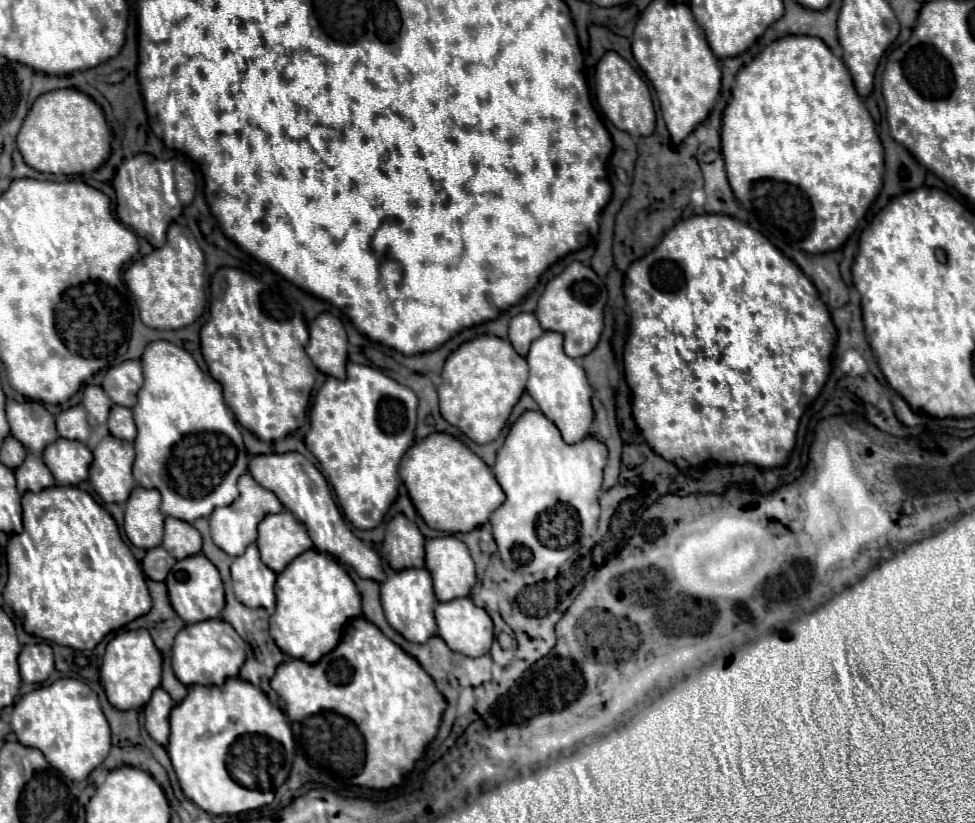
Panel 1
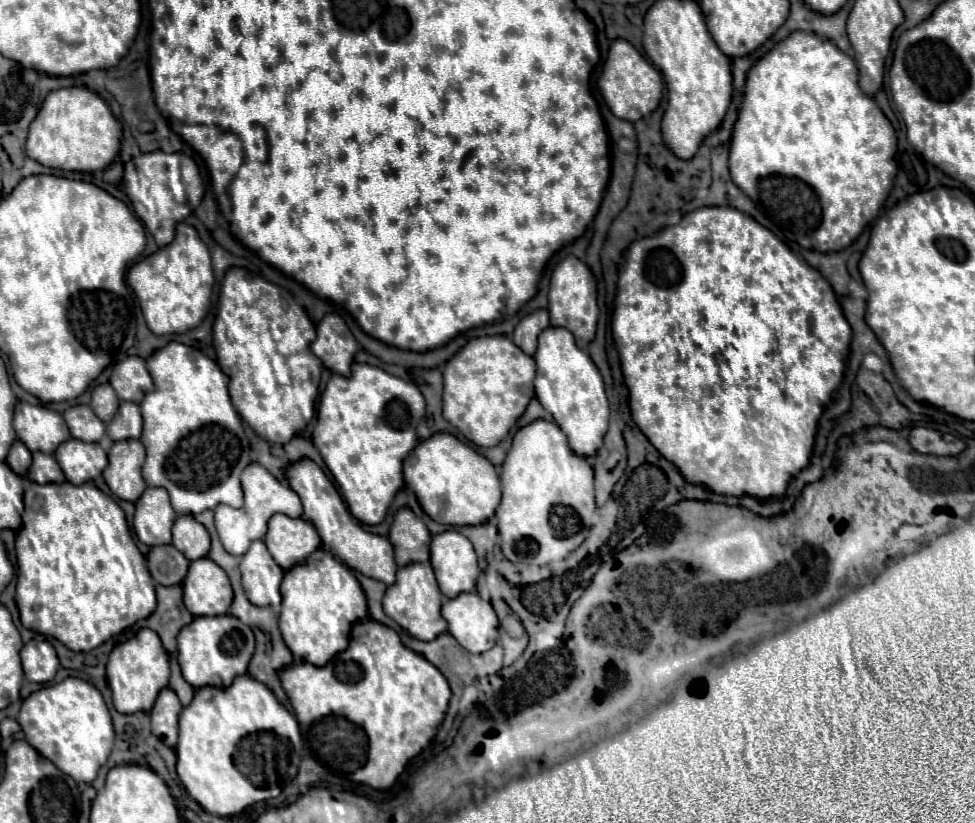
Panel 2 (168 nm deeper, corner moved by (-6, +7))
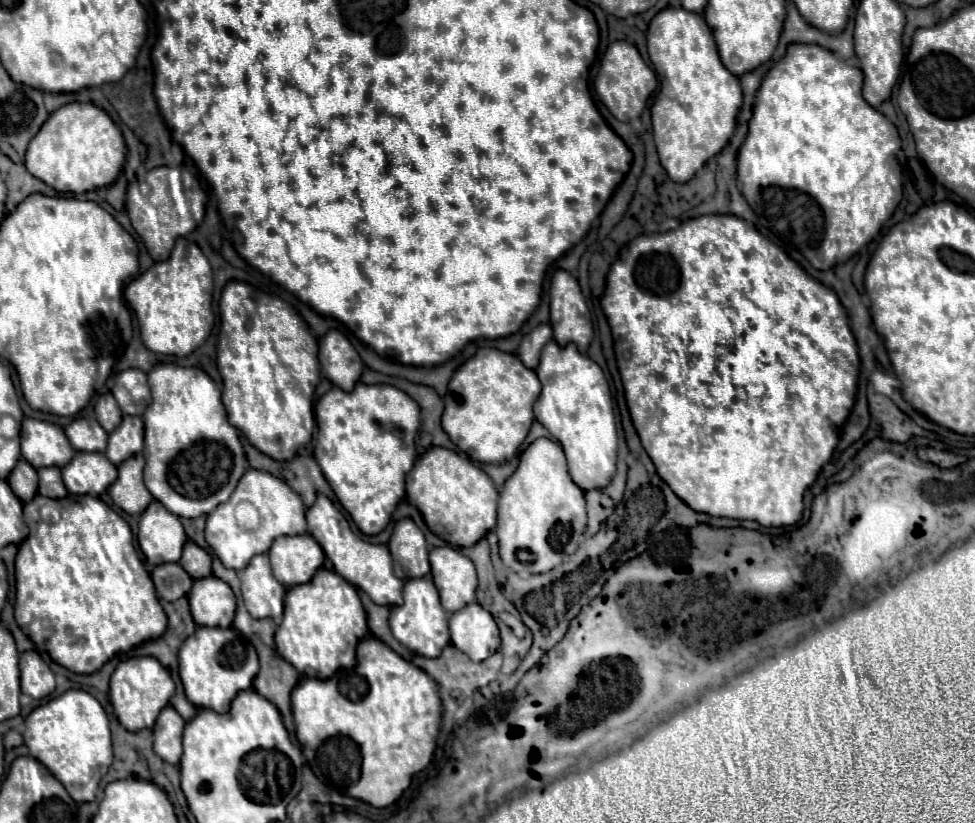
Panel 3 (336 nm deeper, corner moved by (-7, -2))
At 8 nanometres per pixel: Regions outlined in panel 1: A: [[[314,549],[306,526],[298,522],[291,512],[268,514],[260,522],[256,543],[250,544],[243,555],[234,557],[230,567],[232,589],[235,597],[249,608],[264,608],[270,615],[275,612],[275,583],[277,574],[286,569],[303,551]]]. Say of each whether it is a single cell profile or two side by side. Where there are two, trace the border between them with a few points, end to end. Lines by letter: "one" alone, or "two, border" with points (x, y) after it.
A: two, border (256, 543), (259, 557), (276, 574)

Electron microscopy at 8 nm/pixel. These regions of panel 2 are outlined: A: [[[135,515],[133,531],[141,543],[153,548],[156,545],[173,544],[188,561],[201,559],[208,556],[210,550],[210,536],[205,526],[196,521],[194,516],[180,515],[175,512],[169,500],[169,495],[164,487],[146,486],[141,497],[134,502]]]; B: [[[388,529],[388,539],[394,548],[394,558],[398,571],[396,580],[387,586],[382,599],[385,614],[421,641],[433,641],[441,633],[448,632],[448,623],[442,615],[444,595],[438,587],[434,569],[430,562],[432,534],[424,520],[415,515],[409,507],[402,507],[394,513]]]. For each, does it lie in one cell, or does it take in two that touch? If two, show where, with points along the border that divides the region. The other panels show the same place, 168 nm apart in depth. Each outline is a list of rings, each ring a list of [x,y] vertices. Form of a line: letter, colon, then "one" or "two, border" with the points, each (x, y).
A: two, border (177, 515), (172, 522), (172, 543)
B: two, border (429, 562), (411, 562), (398, 568)

